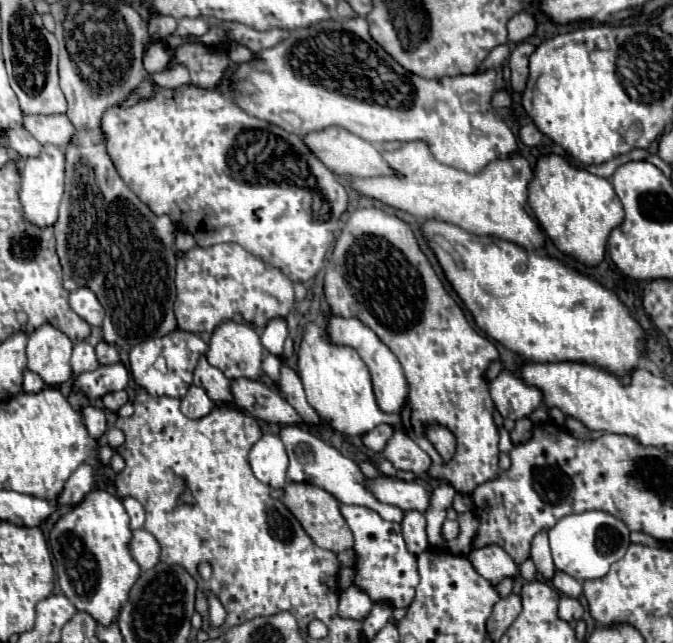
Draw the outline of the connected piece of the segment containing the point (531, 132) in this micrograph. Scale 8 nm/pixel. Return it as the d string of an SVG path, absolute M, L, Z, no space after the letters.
M526 124L526 126L522 126L522 128L518 130L518 136L520 136L522 144L528 146L528 148L538 146L538 144L542 142L542 132L540 132L534 124Z

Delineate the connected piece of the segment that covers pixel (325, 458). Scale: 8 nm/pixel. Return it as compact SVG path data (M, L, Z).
M286 426L280 430L280 438L284 442L284 448L288 452L290 464L288 464L288 480L290 482L308 482L314 486L324 488L326 492L330 492L338 502L342 504L356 504L356 506L368 506L374 512L378 512L384 520L390 522L402 522L404 512L396 506L390 504L382 504L378 502L372 492L368 492L364 488L364 474L360 472L358 464L352 458L342 456L334 446L326 444L324 440L320 440L318 436L312 434L312 430L302 428L302 426Z

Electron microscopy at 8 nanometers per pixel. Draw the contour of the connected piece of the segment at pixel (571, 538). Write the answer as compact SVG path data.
M600 510L570 514L562 518L554 528L550 528L548 536L556 568L560 572L574 576L578 582L606 576L610 566L618 562L630 546L630 530L626 528L626 524L622 524L622 520L610 516L608 512Z

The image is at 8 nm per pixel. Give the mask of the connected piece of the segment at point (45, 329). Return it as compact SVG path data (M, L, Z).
M44 324L30 334L26 354L28 368L34 374L42 376L46 386L60 386L62 382L70 380L72 342L64 332L60 332L52 324Z

